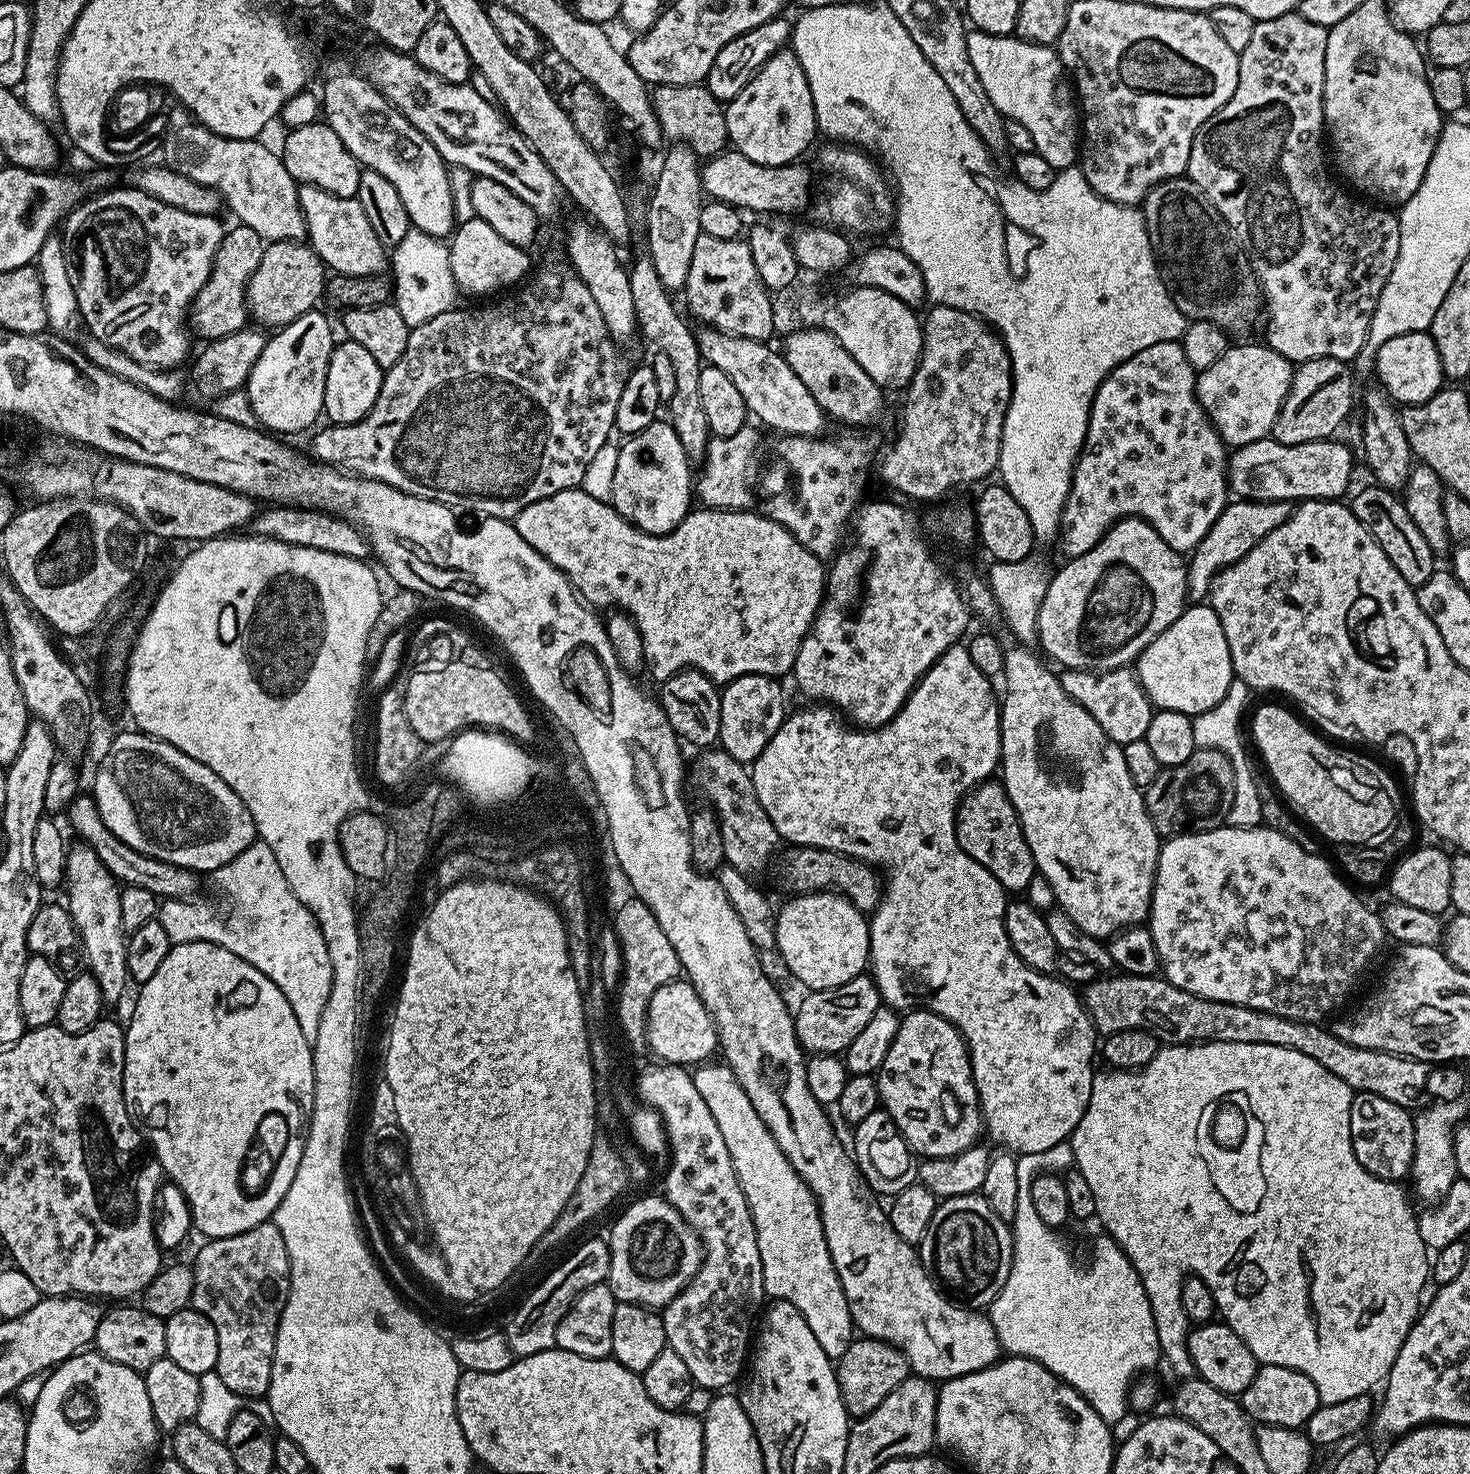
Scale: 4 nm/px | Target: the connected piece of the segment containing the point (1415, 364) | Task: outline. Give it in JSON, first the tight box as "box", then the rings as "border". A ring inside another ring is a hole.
{"box":[1374,331,1446,406],"border":[[[1431,331],[1398,334],[1398,338],[1382,342],[1382,346],[1376,351],[1374,376],[1375,379],[1380,379],[1377,380],[1379,387],[1383,388],[1397,405],[1415,406],[1434,398],[1434,394],[1438,394],[1440,389],[1445,387],[1446,377]]]}

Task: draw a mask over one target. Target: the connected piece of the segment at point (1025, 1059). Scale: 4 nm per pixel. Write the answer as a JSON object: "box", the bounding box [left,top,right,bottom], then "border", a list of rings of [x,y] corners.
{"box":[750,647,1098,1154],"border":[[[967,647],[948,648],[924,673],[920,683],[904,701],[898,715],[888,724],[867,730],[853,730],[851,727],[848,729],[844,728],[845,717],[837,709],[831,706],[808,706],[812,708],[804,708],[793,716],[792,713],[785,715],[778,734],[770,738],[766,750],[762,750],[760,757],[752,761],[750,771],[758,802],[762,802],[762,810],[766,810],[770,822],[774,822],[781,841],[792,846],[815,844],[817,848],[843,852],[846,856],[853,856],[856,860],[863,860],[865,864],[875,866],[881,873],[888,872],[888,880],[886,876],[886,883],[882,888],[880,905],[871,913],[868,930],[870,975],[876,981],[880,999],[887,1007],[897,1010],[916,1010],[926,1006],[927,1011],[936,1012],[960,1029],[960,1034],[968,1046],[968,1055],[972,1057],[972,1077],[976,1083],[976,1092],[980,1096],[980,1110],[987,1135],[989,1132],[1000,1143],[1001,1149],[1021,1154],[1050,1150],[1052,1146],[1067,1141],[1078,1126],[1082,1114],[1086,1114],[1094,1075],[1092,1055],[1096,1056],[1098,1052],[1098,1029],[1092,1022],[1085,1001],[1080,1001],[1076,997],[1077,989],[1071,983],[1052,974],[1034,971],[1013,950],[1008,931],[1004,929],[1006,893],[1003,886],[998,882],[998,878],[994,878],[994,874],[990,874],[990,870],[986,870],[986,866],[974,862],[974,858],[970,858],[970,854],[962,850],[956,837],[956,813],[966,793],[977,784],[985,783],[991,777],[988,775],[992,771],[995,773],[1001,763],[1000,704],[997,693],[992,693],[992,684],[993,681],[975,666]]]}

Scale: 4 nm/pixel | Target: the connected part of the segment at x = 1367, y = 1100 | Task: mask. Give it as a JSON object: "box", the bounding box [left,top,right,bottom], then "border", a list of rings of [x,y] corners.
{"box":[1348,1092,1414,1182],"border":[[[1356,1092],[1352,1097],[1350,1106],[1350,1126],[1348,1135],[1352,1137],[1352,1149],[1358,1158],[1358,1162],[1370,1174],[1374,1174],[1380,1180],[1391,1180],[1400,1182],[1409,1175],[1412,1166],[1412,1155],[1414,1154],[1414,1127],[1413,1117],[1408,1117],[1409,1109],[1402,1104],[1395,1104],[1386,1098],[1378,1098],[1378,1094],[1369,1092]]]}

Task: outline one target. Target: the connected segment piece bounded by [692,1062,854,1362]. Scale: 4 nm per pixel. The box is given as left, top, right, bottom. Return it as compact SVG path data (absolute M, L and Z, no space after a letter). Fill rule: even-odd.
M708 1062L697 1067L692 1072L692 1081L694 1086L698 1086L698 1094L702 1094L706 1106L710 1106L710 1114L714 1114L718 1130L722 1130L722 1138L726 1141L726 1148L730 1150L736 1177L742 1186L742 1194L746 1194L746 1202L752 1211L754 1230L758 1234L758 1250L762 1254L764 1291L772 1300L785 1300L798 1306L802 1318L806 1318L806 1326L810 1326L814 1338L818 1338L818 1346L826 1350L826 1354L833 1362L838 1361L852 1345L854 1325L850 1306L846 1302L846 1294L842 1290L842 1282L830 1258L830 1246L826 1246L826 1234L822 1228L816 1196L808 1189L806 1181L796 1173L794 1166L790 1166L786 1154L782 1154L778 1142L774 1142L762 1118L758 1118L758 1110L754 1110L750 1098L746 1098L746 1090L742 1090L742 1086L736 1081L727 1064L712 1063Z

